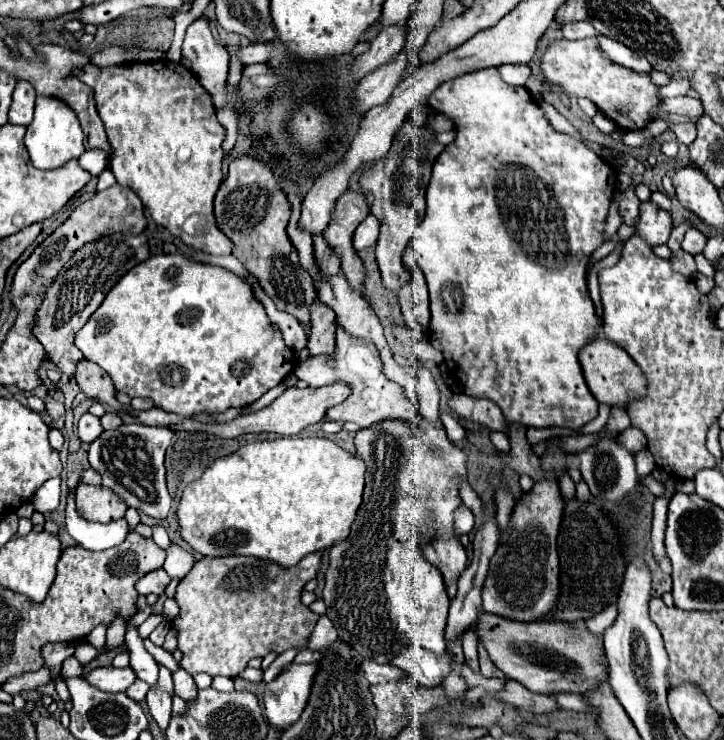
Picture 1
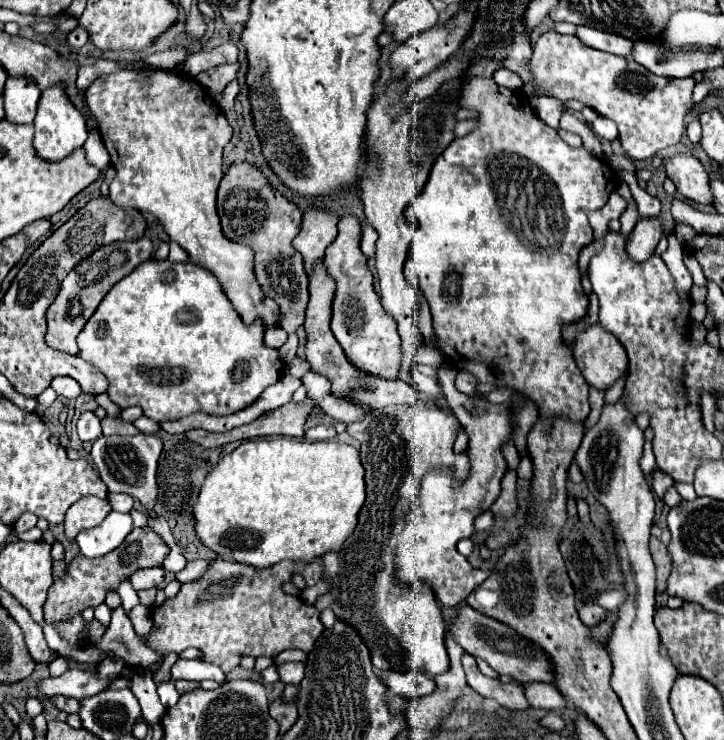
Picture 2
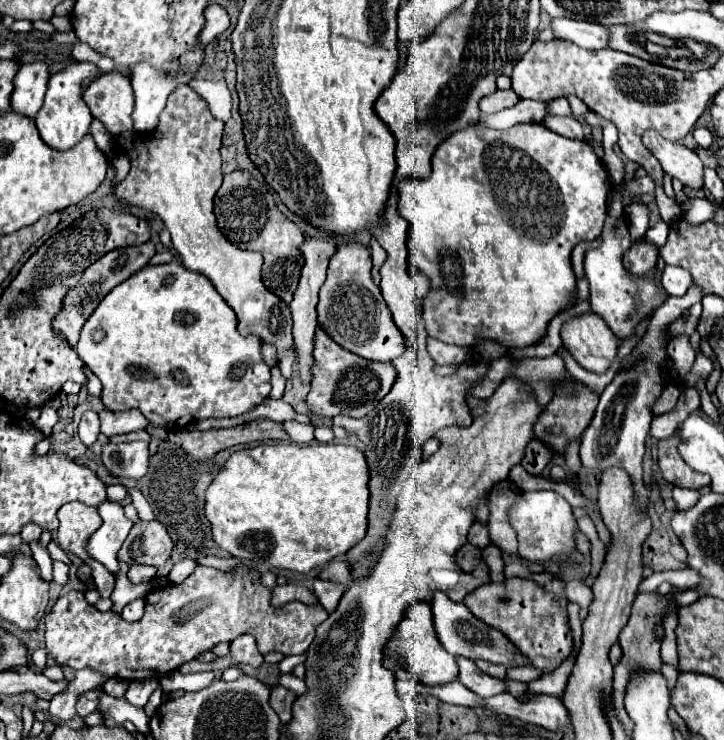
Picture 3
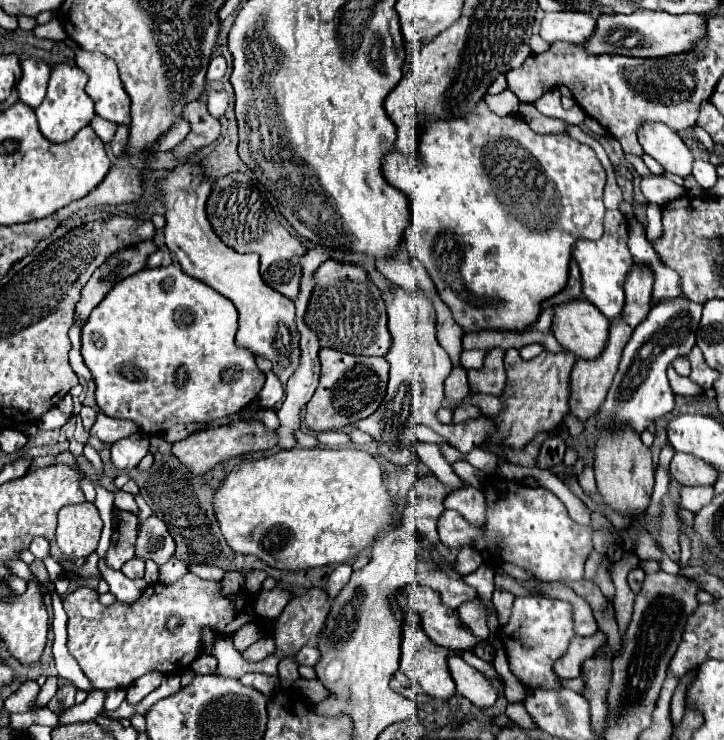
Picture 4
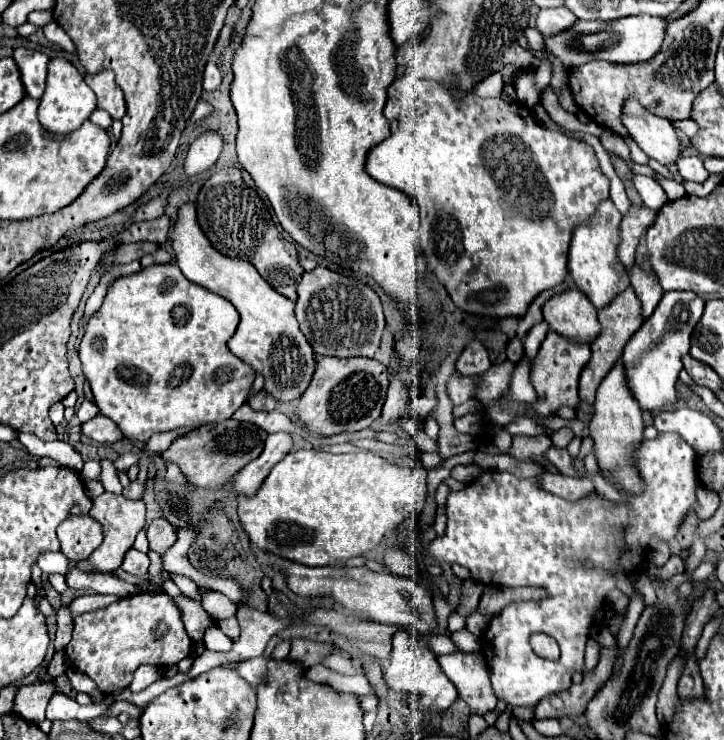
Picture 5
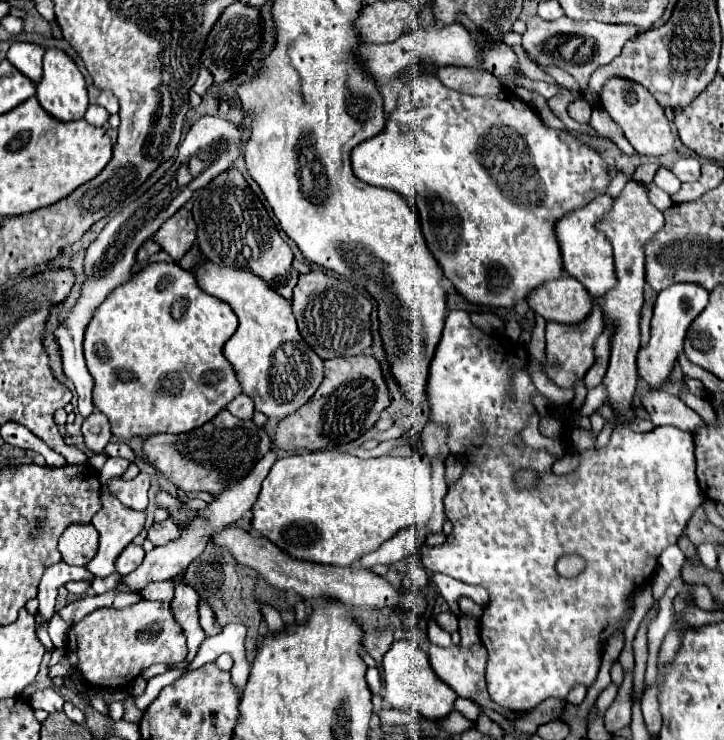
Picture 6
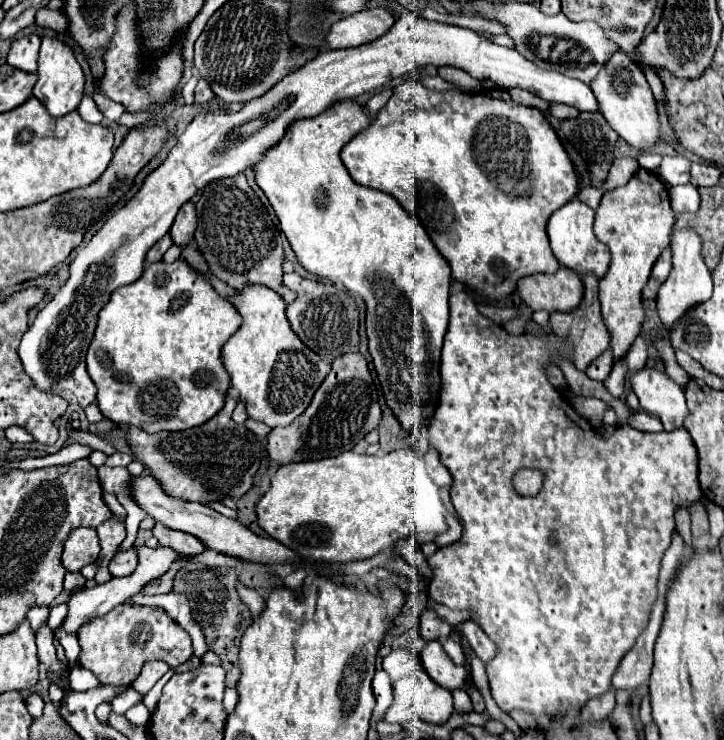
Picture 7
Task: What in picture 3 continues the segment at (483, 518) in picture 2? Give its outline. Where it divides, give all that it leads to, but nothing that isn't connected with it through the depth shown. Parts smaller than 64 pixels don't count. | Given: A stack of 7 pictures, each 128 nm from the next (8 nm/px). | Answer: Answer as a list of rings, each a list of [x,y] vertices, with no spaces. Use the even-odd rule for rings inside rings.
[[[480,522],[472,524],[472,528],[470,528],[470,532],[468,532],[468,542],[470,542],[472,546],[486,548],[486,546],[490,544],[490,538],[488,538],[488,528],[486,528],[486,524],[480,524]]]

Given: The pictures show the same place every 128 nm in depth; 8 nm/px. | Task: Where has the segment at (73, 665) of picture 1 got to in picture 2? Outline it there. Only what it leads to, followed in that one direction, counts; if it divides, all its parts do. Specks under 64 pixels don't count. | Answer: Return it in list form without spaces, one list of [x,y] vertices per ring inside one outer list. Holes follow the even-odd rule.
[[[59,657],[55,659],[48,665],[48,670],[51,677],[61,676],[68,670],[68,661],[64,657]]]

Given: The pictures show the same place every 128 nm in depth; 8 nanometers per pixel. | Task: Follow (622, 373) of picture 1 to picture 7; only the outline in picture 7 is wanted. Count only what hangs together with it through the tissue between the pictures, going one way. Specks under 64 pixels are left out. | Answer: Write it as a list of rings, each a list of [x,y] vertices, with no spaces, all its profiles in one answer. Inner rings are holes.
[[[560,266],[554,274],[532,274],[520,278],[518,294],[532,310],[568,312],[580,304],[584,288],[576,272]]]

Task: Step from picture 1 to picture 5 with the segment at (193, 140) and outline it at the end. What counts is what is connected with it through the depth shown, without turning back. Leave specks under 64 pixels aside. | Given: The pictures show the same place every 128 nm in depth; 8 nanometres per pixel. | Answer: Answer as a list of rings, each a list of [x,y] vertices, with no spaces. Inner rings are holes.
[[[52,20],[50,24],[44,26],[44,36],[46,36],[50,42],[62,46],[66,52],[74,52],[74,44],[72,44],[72,40],[68,40],[66,32],[64,32],[54,20]],[[104,70],[96,76],[86,76],[86,84],[94,90],[96,98],[98,98],[98,108],[106,110],[112,118],[122,118],[126,108],[124,108],[124,96],[122,90],[116,86],[114,82],[114,72],[112,70]],[[186,204],[180,208],[178,222],[172,234],[172,248],[176,252],[176,264],[190,282],[204,286],[206,290],[230,300],[238,310],[240,324],[228,342],[230,352],[240,360],[244,360],[246,364],[250,364],[250,368],[256,374],[264,376],[264,390],[278,404],[298,400],[312,380],[316,360],[310,344],[306,342],[304,334],[298,328],[294,316],[294,302],[278,294],[256,272],[256,268],[250,262],[230,260],[220,252],[212,250],[208,238],[204,236],[204,232],[196,222],[194,204]]]

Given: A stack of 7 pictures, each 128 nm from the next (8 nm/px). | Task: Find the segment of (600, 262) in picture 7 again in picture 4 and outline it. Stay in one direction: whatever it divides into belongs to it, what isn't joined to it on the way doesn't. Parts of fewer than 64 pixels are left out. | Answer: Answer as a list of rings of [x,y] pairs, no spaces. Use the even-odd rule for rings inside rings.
[[[606,210],[604,216],[604,234],[600,240],[578,240],[572,250],[582,274],[582,296],[590,300],[606,318],[616,318],[624,306],[624,282],[632,268],[632,256],[626,246],[628,242],[628,224],[620,210]]]

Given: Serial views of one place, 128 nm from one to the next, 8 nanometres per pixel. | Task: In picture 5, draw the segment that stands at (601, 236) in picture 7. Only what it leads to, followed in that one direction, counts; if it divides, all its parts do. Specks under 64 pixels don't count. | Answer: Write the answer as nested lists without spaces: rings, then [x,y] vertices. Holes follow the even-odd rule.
[[[630,204],[628,212],[622,218],[620,224],[620,244],[618,244],[618,258],[624,264],[624,268],[630,272],[630,268],[636,264],[636,248],[642,238],[642,234],[656,222],[656,210],[650,210],[648,206],[636,206]],[[618,360],[616,366],[608,372],[608,376],[602,380],[596,392],[594,402],[594,418],[590,422],[590,436],[594,438],[596,458],[604,472],[612,472],[612,480],[628,490],[630,494],[640,494],[644,484],[640,482],[640,476],[632,464],[632,452],[636,444],[642,440],[642,418],[640,418],[640,406],[636,404],[636,398],[632,396],[626,376],[624,376],[624,362]]]

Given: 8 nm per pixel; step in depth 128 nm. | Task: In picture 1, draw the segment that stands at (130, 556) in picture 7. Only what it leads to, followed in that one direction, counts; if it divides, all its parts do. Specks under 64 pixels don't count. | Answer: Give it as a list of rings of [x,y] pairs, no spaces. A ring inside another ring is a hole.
[[[160,568],[160,570],[152,570],[152,572],[148,572],[146,576],[142,576],[142,578],[136,582],[136,590],[138,590],[138,594],[144,594],[144,596],[150,594],[150,592],[162,594],[162,592],[166,590],[168,582],[170,582],[170,576]]]

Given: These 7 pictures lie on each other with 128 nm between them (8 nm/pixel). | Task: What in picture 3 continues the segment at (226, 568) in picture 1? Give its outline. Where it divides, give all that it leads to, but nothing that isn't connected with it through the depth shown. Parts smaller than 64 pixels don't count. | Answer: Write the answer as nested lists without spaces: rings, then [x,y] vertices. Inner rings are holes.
[[[196,566],[196,570],[182,584],[166,584],[152,590],[146,596],[144,616],[138,622],[126,622],[114,610],[100,612],[96,606],[88,604],[84,592],[68,592],[58,598],[58,602],[46,614],[46,650],[60,664],[72,670],[92,668],[104,678],[118,680],[144,680],[160,678],[178,670],[184,662],[198,658],[202,652],[210,650],[218,642],[232,642],[240,634],[252,634],[256,638],[258,650],[262,654],[280,652],[284,656],[304,654],[314,640],[314,630],[328,618],[328,612],[322,604],[304,604],[288,602],[282,608],[274,610],[270,606],[272,590],[264,588],[258,580],[258,570],[238,568],[234,574],[224,574],[216,568]]]

